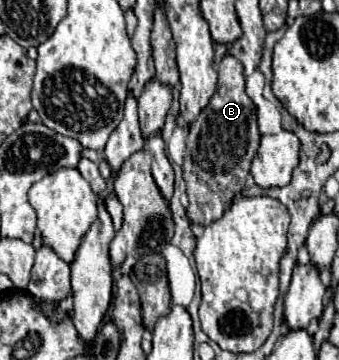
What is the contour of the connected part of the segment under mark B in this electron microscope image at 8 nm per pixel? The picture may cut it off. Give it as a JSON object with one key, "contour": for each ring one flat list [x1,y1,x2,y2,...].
{"contour":[[225,54,219,64,219,82,217,90,211,96,209,104,199,112,199,116,189,124,185,136,187,152,183,162,183,178,187,182,187,216,193,224,207,226,215,218,221,218,225,204,231,204,235,194,239,194,249,176,249,166,259,148,259,130,257,130,257,112,253,100,245,92,245,74,243,64]]}

